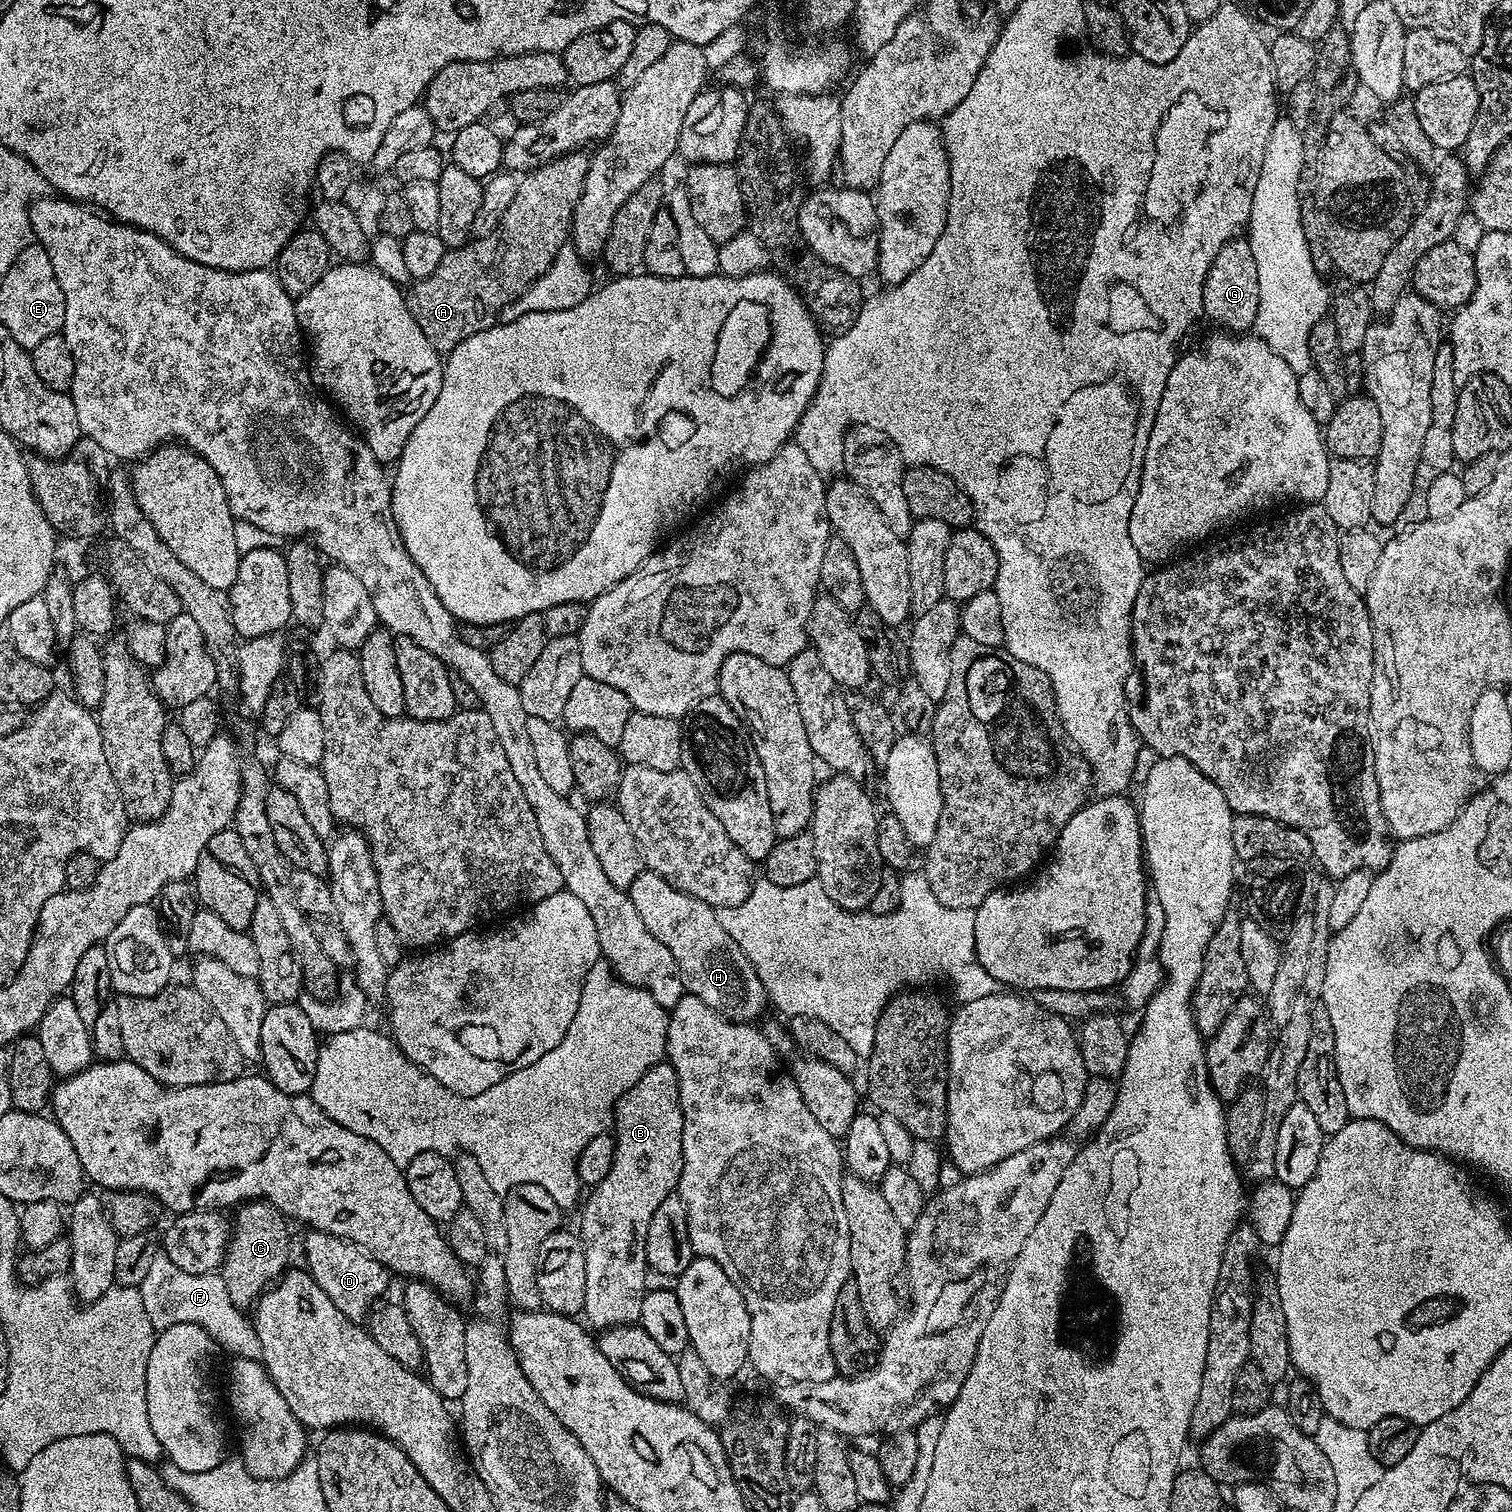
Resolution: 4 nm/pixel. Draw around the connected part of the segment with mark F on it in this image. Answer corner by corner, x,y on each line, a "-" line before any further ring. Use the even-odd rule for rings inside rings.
157,1254
139,1289
146,1318
150,1318
153,1329
163,1330
179,1324
202,1326
202,1330
209,1332
221,1349
229,1352
229,1357
260,1360
262,1342
258,1342
256,1325
249,1317
248,1320
244,1317
247,1315
234,1306
234,1302
230,1302
223,1275
216,1272
186,1274
186,1270
178,1270
168,1256

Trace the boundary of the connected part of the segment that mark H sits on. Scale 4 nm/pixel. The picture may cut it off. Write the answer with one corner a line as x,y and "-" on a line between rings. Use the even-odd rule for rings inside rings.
649,870
638,874
638,878
632,883
630,895
634,902
634,910
638,910
638,918
646,922
646,930
650,930
650,934
654,934
654,938
658,938
658,942
662,942
662,946
670,950
685,989
691,995
702,998
706,1006
710,1006
727,1020
737,1024
756,1022
756,1019
763,1014
764,1007
766,1009
769,1007
768,995
762,986
762,978
758,978
750,958
746,958
738,942
734,942
734,938
730,938
730,934
722,930
722,922
718,922
716,917
717,909
706,902
699,901
698,898
677,892
674,886
670,886
670,883
664,881
659,874

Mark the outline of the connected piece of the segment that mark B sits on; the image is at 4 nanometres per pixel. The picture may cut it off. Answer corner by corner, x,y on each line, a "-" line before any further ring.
661,1062
648,1068
646,1074
642,1074
642,1078
638,1078
634,1086
630,1086
630,1090
620,1095
614,1113
614,1137
616,1149
613,1166
606,1178
587,1193
579,1209
581,1212
578,1235
584,1243
586,1258
586,1302
582,1316
596,1330
627,1328
639,1321
642,1298
646,1291
644,1283
650,1270
646,1258
646,1230
650,1230
650,1218
654,1218
654,1210
658,1210
660,1203
677,1191
680,1183
684,1165
682,1106
678,1094
678,1074
674,1074
672,1064

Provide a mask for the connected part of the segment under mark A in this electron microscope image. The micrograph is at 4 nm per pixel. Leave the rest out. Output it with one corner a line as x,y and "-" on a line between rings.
583,151
566,153
541,168
521,175
518,194
514,202
510,202
510,210
498,222
496,229
490,234
469,240
460,248
445,251
438,270
434,270
430,278
417,280
407,289
408,310
436,352
453,352
466,338
493,328
501,310
551,267
559,250
570,240
572,215
584,192
588,173
589,157
584,155

